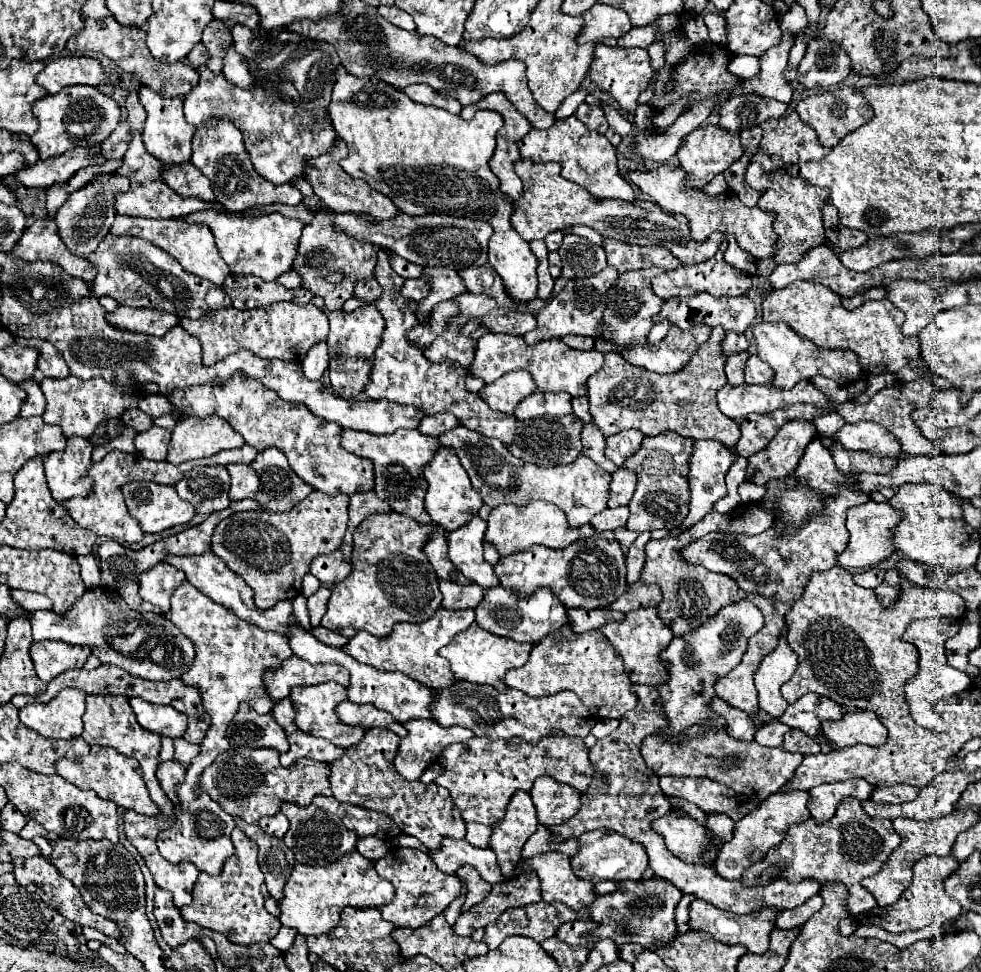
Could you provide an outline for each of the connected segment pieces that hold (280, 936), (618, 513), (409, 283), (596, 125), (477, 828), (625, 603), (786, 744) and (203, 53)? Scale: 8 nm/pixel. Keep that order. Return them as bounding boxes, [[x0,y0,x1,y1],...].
[[271,925,297,951],[591,507,629,531],[401,279,429,301],[575,103,609,135],[467,823,491,849],[611,583,661,613],[783,729,819,755],[187,43,209,69]]

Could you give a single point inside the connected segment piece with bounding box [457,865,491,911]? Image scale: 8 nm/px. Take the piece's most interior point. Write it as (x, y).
(478, 890)

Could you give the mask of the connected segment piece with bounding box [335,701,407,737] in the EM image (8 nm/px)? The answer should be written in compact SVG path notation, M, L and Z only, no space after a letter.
M341 701L341 705L337 705L335 709L337 719L345 725L357 725L363 729L373 729L373 727L383 727L389 729L393 733L397 733L399 737L405 737L407 729L393 721L393 717L389 717L389 713L375 709L373 705L357 705L351 701Z

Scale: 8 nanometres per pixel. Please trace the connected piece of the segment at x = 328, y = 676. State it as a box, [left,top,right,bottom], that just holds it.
[265,655,349,701]

